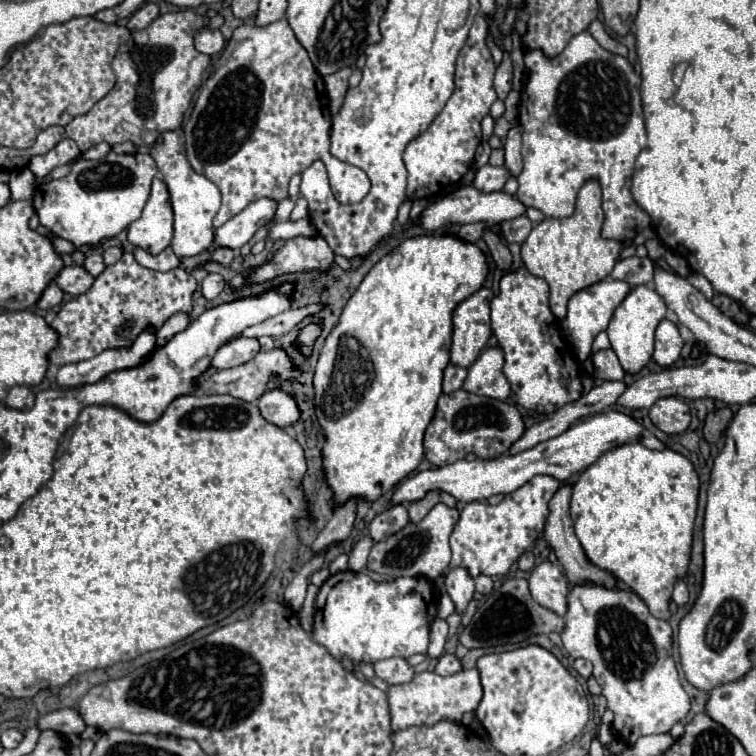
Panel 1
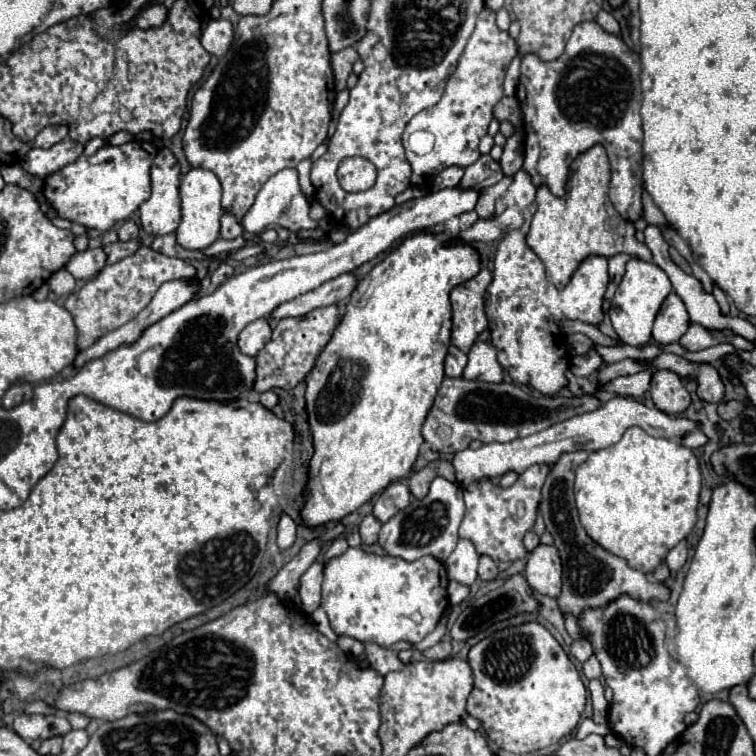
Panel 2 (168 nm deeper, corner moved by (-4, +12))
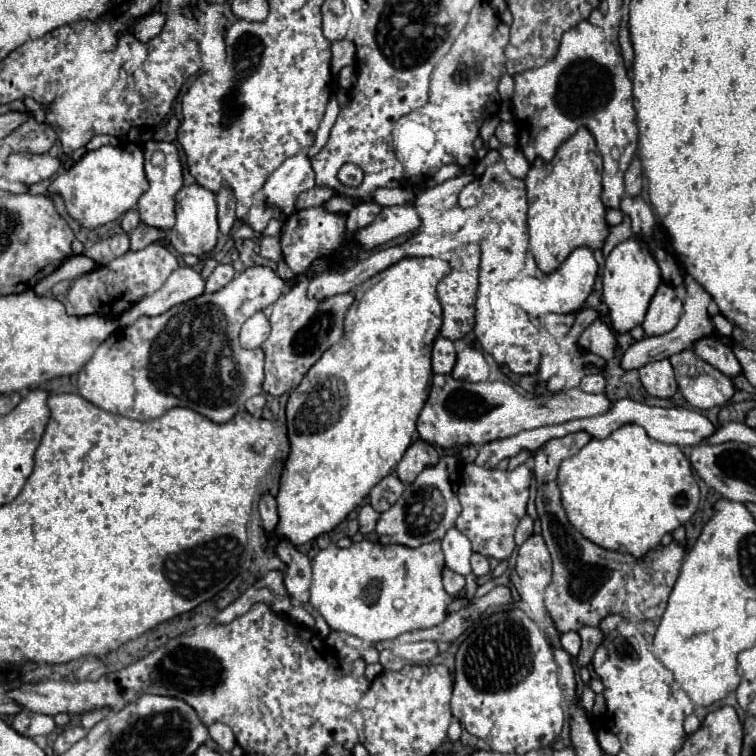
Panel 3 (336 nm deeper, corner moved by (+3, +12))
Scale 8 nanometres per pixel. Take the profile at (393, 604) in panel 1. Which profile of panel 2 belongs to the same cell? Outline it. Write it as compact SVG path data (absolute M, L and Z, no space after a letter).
M349 548L325 564L321 606L339 636L375 642L385 648L399 640L417 644L435 630L443 610L449 606L447 570L439 560L431 560L431 556L405 562L393 556L375 556L361 548Z

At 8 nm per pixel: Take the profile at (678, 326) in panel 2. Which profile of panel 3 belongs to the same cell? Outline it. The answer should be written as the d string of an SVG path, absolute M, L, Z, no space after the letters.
M660 284L648 306L642 328L648 336L660 336L664 332L670 332L678 324L680 314L682 314L682 300L676 296L672 286Z

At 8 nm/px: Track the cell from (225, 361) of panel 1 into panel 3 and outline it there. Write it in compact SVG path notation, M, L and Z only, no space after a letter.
M256 312L248 318L240 332L240 346L242 348L258 348L270 336L270 322L264 312Z

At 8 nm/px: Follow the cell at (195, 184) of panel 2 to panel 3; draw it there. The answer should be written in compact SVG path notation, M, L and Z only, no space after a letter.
M194 184L182 188L176 196L176 224L170 230L170 242L180 254L194 254L204 258L210 254L218 242L218 220L216 220L216 194Z

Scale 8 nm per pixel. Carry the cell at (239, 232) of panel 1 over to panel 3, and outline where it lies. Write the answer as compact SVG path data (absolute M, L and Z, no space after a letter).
M306 150L286 158L266 180L264 190L270 204L278 206L286 216L290 216L296 208L294 202L302 190L314 188L314 170Z

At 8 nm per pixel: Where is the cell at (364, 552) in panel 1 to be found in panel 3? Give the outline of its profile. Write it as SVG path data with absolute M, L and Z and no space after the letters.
M364 504L364 506L360 508L360 512L358 512L360 532L362 532L362 534L370 534L370 532L374 532L378 518L380 518L380 514L378 514L370 504Z

